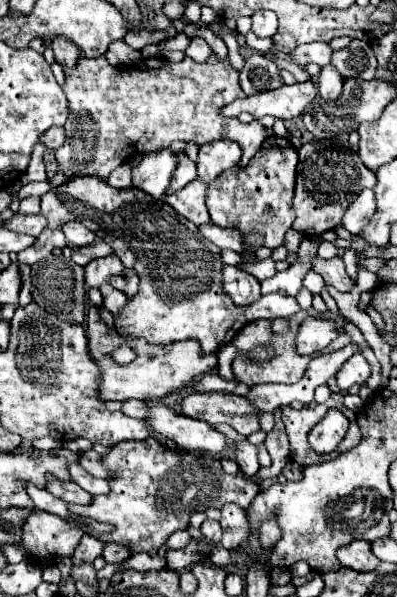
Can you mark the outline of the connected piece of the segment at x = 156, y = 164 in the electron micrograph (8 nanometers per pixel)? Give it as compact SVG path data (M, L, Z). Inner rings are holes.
M170 147L144 153L142 161L134 167L134 187L146 191L154 199L162 199L176 167L178 153Z

